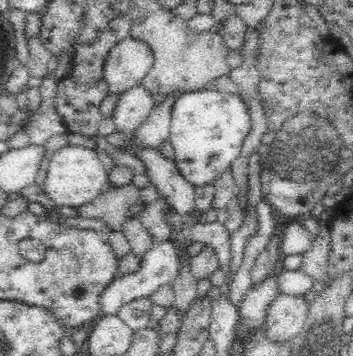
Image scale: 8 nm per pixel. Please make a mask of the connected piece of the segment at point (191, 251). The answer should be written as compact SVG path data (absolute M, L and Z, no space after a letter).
M193 242L188 246L188 250L184 252L185 258L182 259L182 266L178 270L178 274L172 283L172 288L175 292L175 299L173 302L174 308L178 310L183 319L190 308L190 304L197 296L197 282L194 275L190 272L190 262L192 258L197 256L198 252L204 248L205 244L201 242Z

